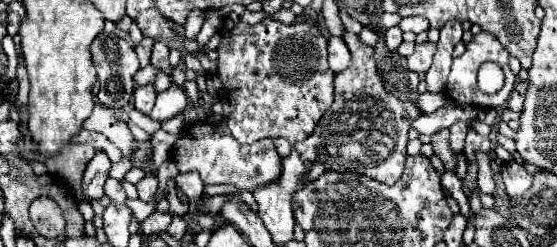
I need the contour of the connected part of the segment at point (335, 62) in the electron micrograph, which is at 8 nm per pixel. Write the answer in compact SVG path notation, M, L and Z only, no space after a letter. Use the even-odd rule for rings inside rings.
M331 36L329 38L329 68L337 74L349 66L349 60L351 60L351 54L349 54L343 38Z

